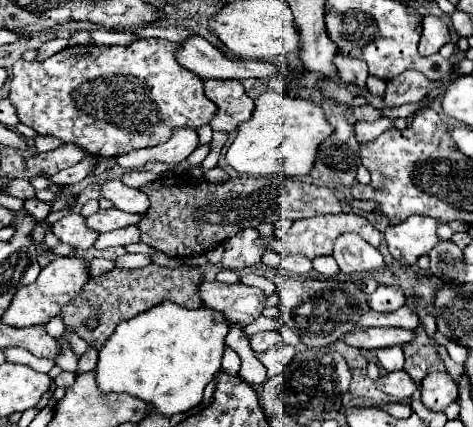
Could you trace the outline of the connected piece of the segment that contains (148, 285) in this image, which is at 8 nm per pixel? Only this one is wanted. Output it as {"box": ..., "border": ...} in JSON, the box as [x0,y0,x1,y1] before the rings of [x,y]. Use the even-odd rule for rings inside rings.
{"box":[60,263,204,351],"border":[[[152,263],[144,269],[114,269],[110,273],[92,277],[82,287],[82,291],[76,295],[76,299],[72,299],[72,303],[64,305],[64,311],[60,315],[62,315],[66,327],[72,327],[76,331],[76,335],[80,335],[86,343],[90,343],[94,349],[100,351],[100,347],[104,347],[104,343],[108,341],[108,337],[112,335],[114,327],[120,321],[136,317],[138,313],[148,311],[162,301],[174,301],[188,309],[202,307],[202,299],[198,295],[198,285],[202,279],[204,279],[202,271],[198,267],[190,267],[190,265],[180,265],[174,269],[168,269],[168,267],[160,267],[160,265]],[[92,315],[98,315],[100,325],[98,325],[98,329],[88,331],[84,327],[84,321]]]}

